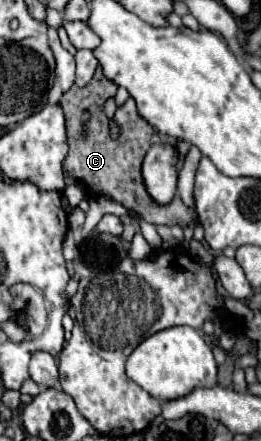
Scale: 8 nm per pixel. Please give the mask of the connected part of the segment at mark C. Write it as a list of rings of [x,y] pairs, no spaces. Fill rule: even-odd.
[[[98,66],[96,74],[94,74],[94,78],[88,86],[78,88],[74,84],[60,98],[60,106],[62,106],[64,118],[66,118],[66,138],[68,138],[68,156],[64,160],[66,172],[72,178],[82,180],[90,194],[112,198],[114,202],[120,202],[122,206],[136,210],[150,224],[180,226],[180,228],[196,224],[192,208],[188,208],[178,196],[168,206],[158,206],[148,196],[148,192],[144,188],[144,182],[142,182],[142,176],[140,176],[140,166],[142,166],[142,156],[150,148],[150,138],[154,134],[154,128],[148,122],[144,122],[144,118],[138,114],[134,104],[124,104],[116,110],[114,122],[116,122],[120,134],[118,134],[118,138],[110,136],[110,120],[104,114],[104,102],[108,98],[108,88],[106,88],[108,84],[114,84],[114,82],[108,80],[104,76],[102,68]],[[86,108],[90,110],[92,118],[88,122],[88,138],[82,140],[80,138],[80,126],[82,126],[80,124],[80,114]]]

